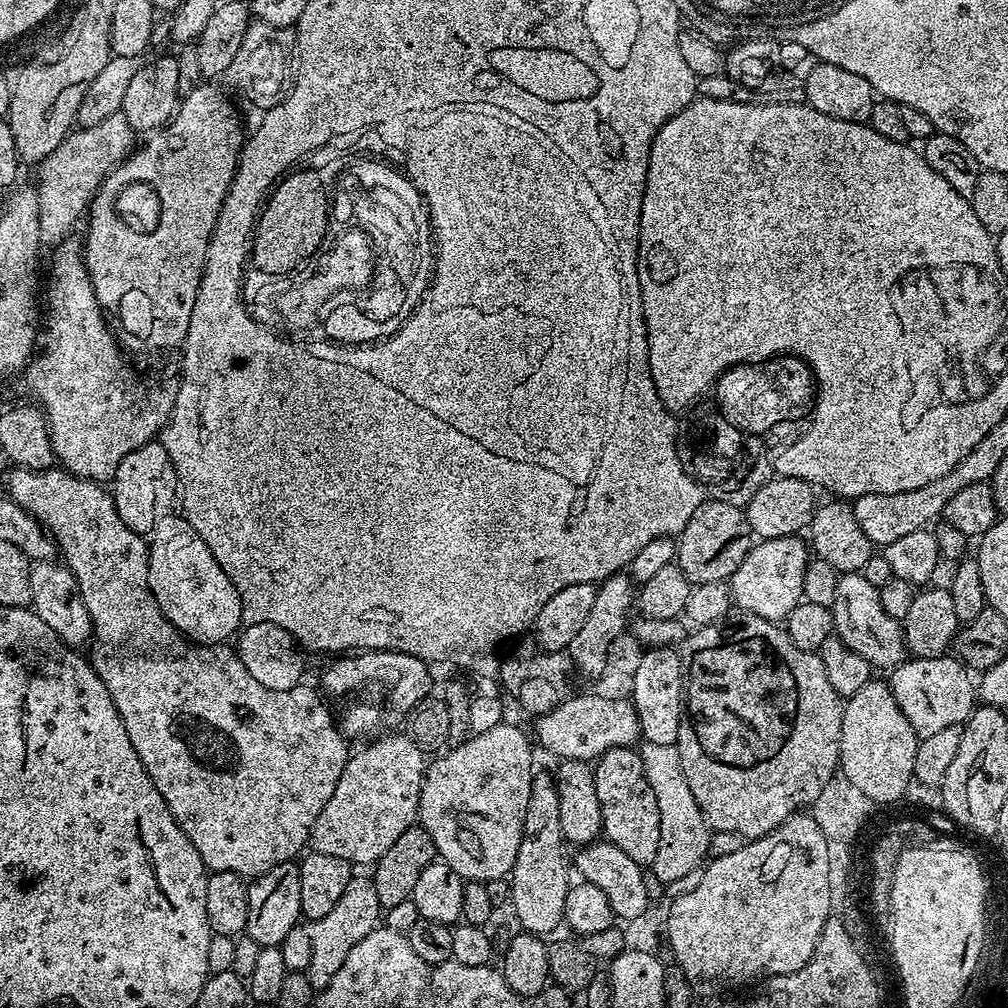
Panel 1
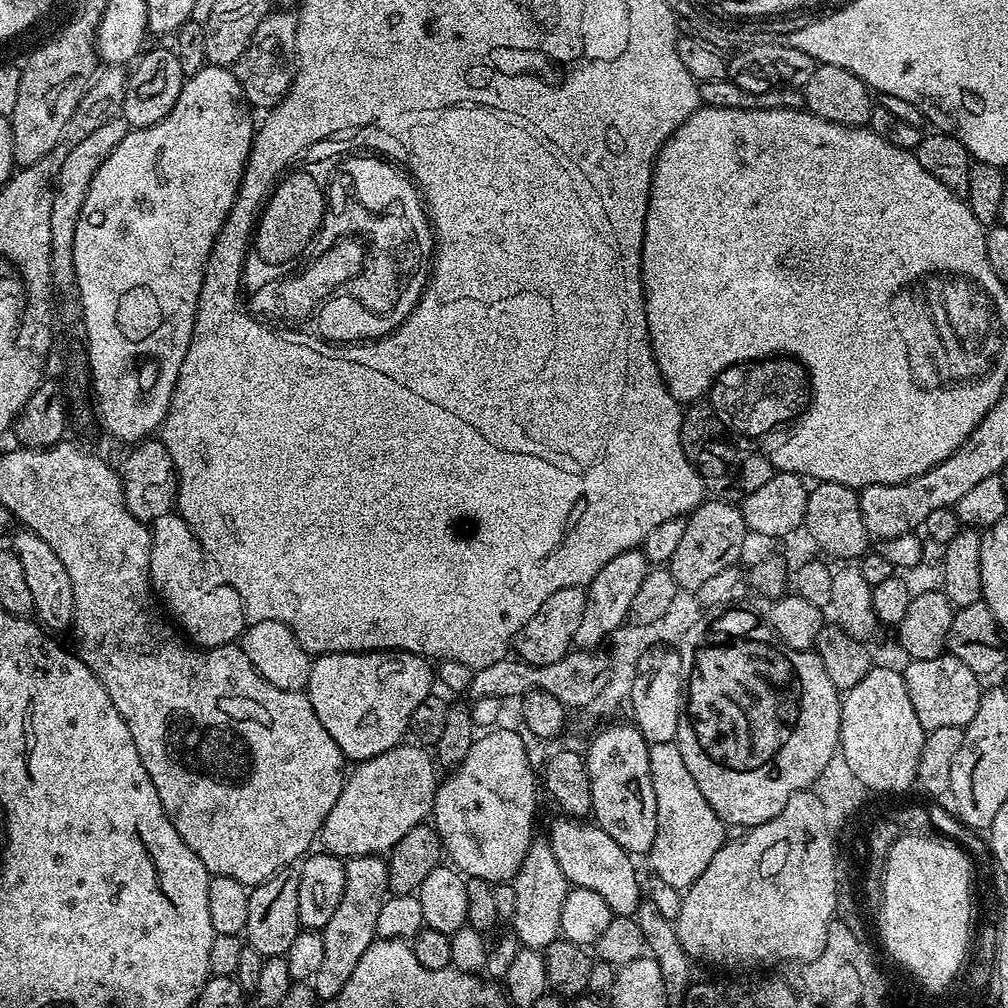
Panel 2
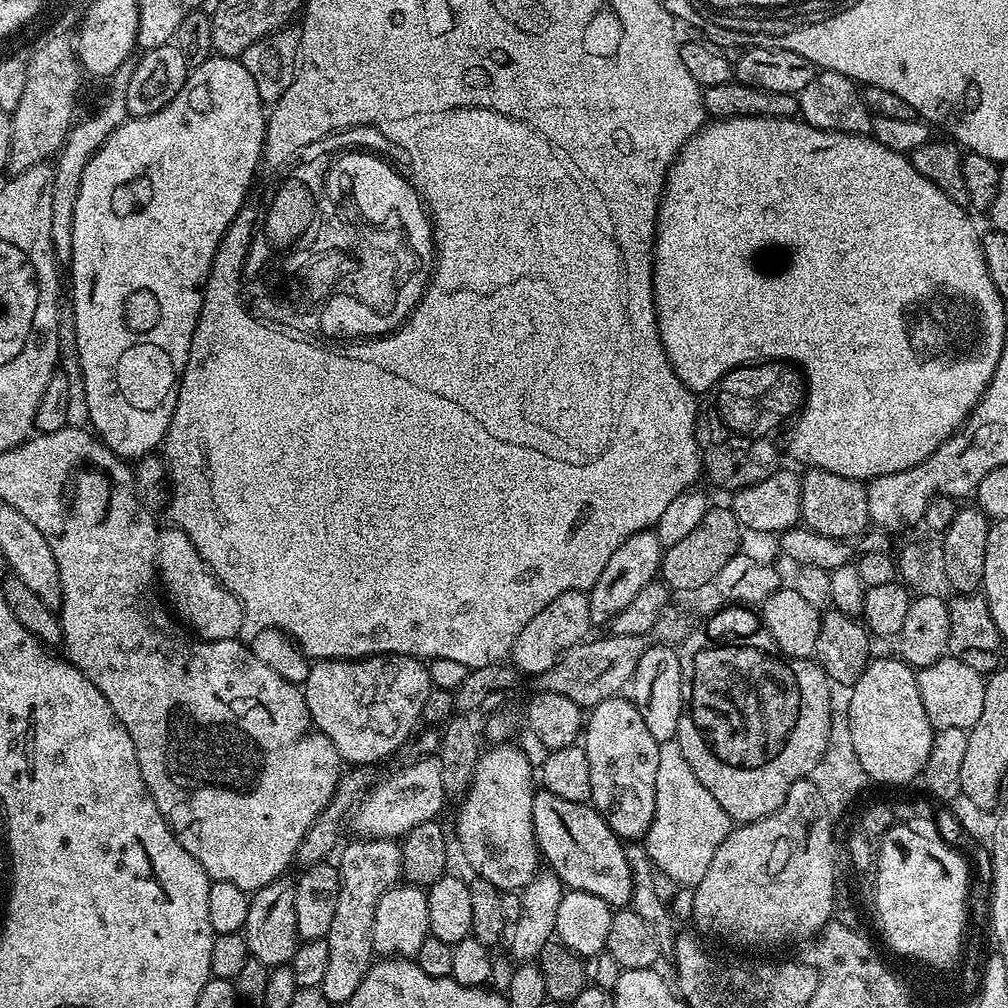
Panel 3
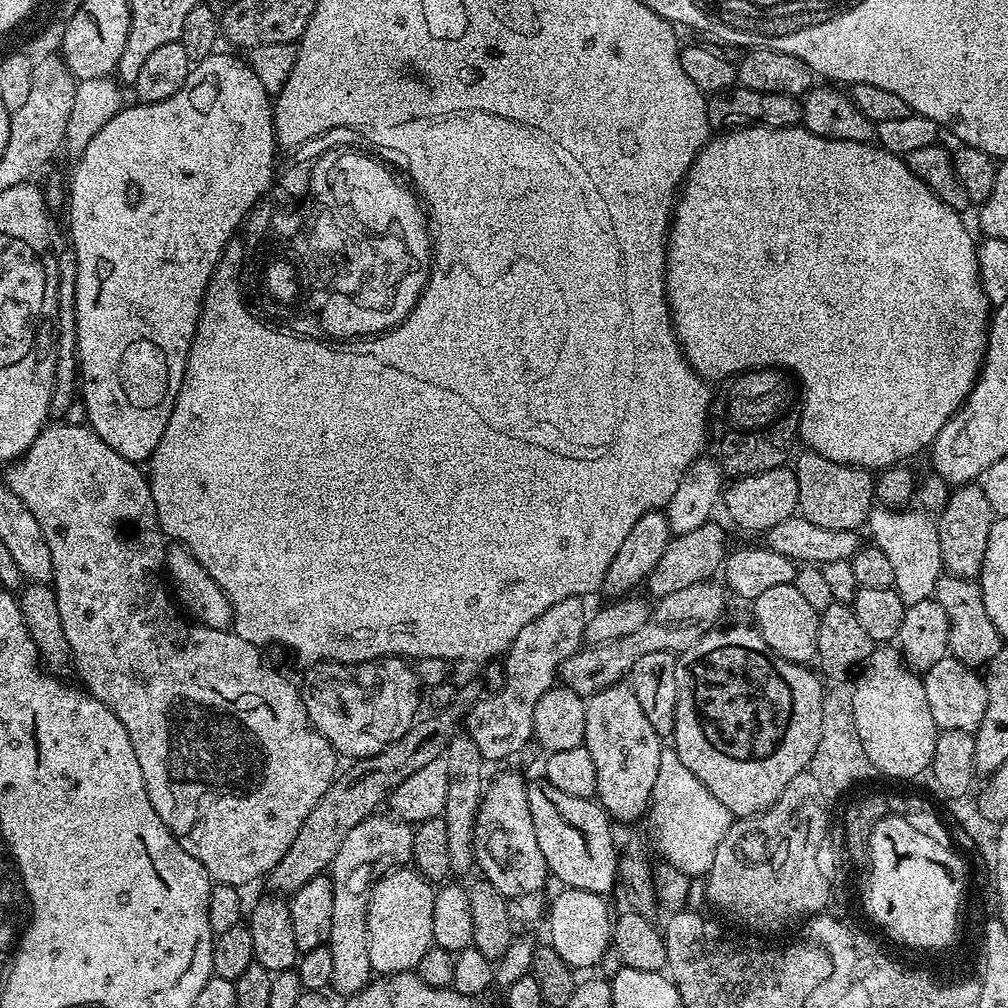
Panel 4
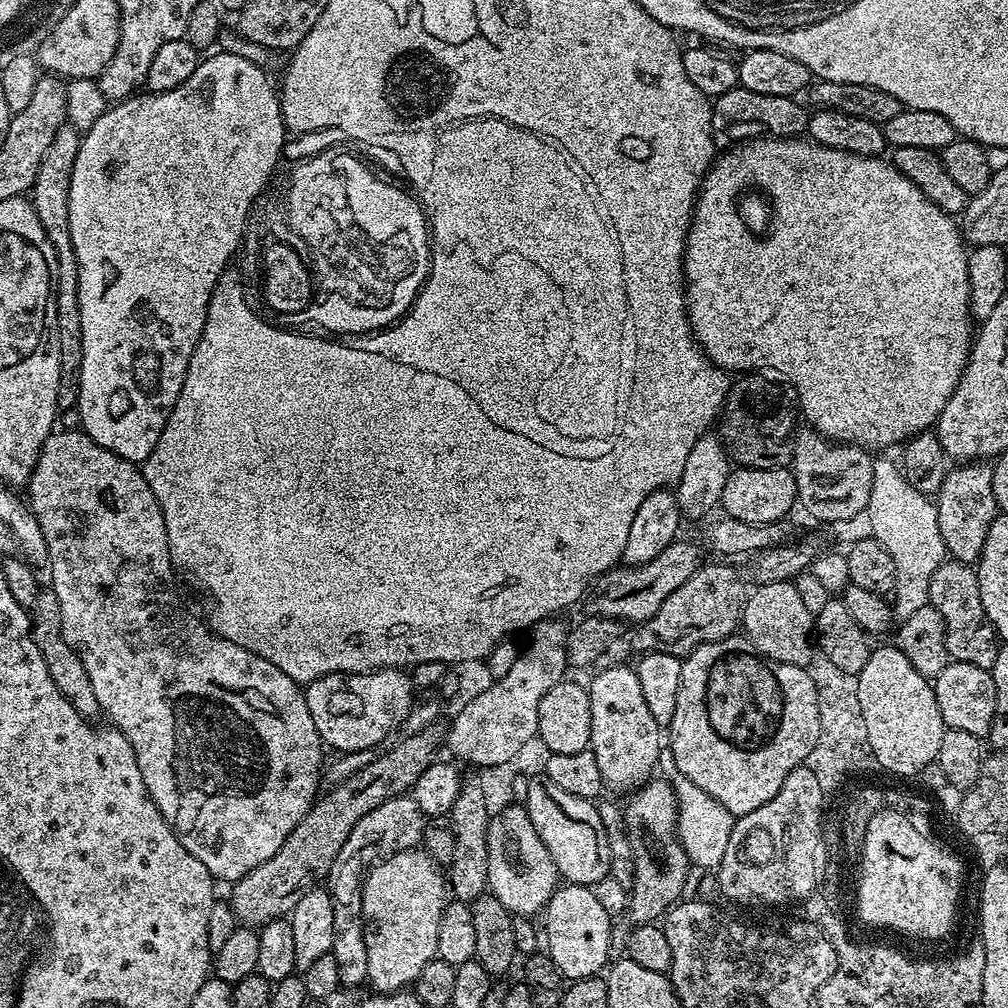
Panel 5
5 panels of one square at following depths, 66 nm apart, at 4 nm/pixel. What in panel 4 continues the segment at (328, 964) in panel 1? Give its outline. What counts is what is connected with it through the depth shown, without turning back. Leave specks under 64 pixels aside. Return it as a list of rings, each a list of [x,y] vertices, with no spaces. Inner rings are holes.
[[[373,814],[367,816],[350,834],[342,841],[342,847],[338,854],[334,854],[334,862],[330,869],[332,877],[332,889],[334,890],[334,922],[330,922],[330,938],[326,947],[334,957],[334,978],[332,979],[331,991],[336,991],[340,998],[347,998],[358,994],[373,979],[374,973],[370,966],[370,949],[366,946],[366,914],[372,888],[384,875],[392,872],[395,868],[407,865],[412,859],[414,850],[413,825],[407,820],[399,819],[391,814]]]

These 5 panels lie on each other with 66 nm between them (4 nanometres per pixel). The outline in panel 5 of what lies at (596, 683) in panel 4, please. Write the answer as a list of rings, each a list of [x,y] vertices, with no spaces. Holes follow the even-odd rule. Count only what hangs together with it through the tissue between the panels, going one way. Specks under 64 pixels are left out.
[[[720,562],[724,564],[704,564],[698,571],[690,576],[682,584],[678,586],[677,590],[674,590],[673,594],[670,594],[666,598],[666,601],[662,602],[662,605],[658,608],[658,612],[654,614],[653,618],[650,618],[644,624],[639,625],[633,632],[635,632],[632,638],[632,646],[638,654],[645,652],[662,652],[670,653],[672,656],[684,657],[691,653],[700,644],[709,644],[710,641],[724,640],[726,637],[733,635],[743,617],[743,605],[746,599],[746,587],[742,582],[741,576],[737,570],[728,565],[731,563]]]

